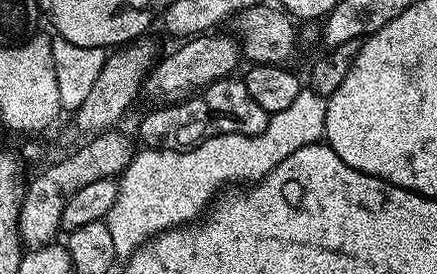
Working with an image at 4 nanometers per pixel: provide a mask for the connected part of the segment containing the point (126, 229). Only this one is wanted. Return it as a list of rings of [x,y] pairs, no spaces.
[[[302,89],[287,109],[268,116],[266,129],[262,129],[262,133],[257,135],[215,135],[204,139],[195,147],[179,151],[144,149],[141,150],[141,155],[140,152],[133,154],[128,166],[119,172],[116,200],[106,216],[110,238],[114,240],[117,256],[133,255],[155,235],[161,235],[164,231],[169,231],[171,227],[182,227],[199,220],[209,210],[213,200],[227,188],[224,187],[227,183],[251,185],[256,180],[269,175],[279,163],[286,161],[286,157],[290,157],[290,153],[311,143],[321,142],[324,139],[327,108],[328,100],[325,96],[311,89]]]

